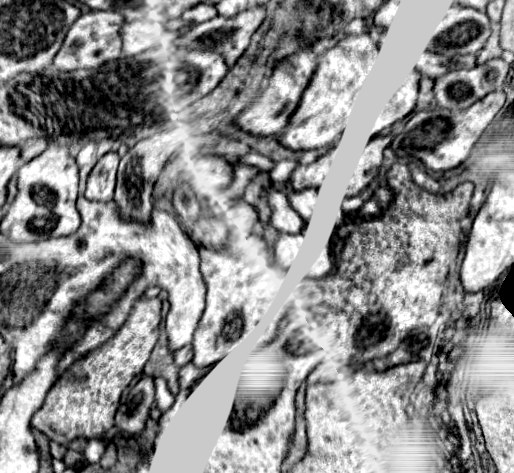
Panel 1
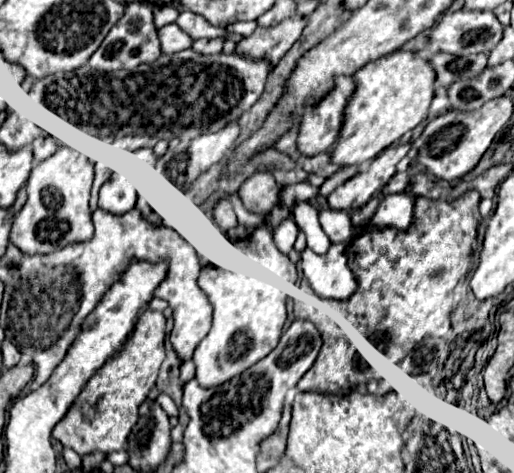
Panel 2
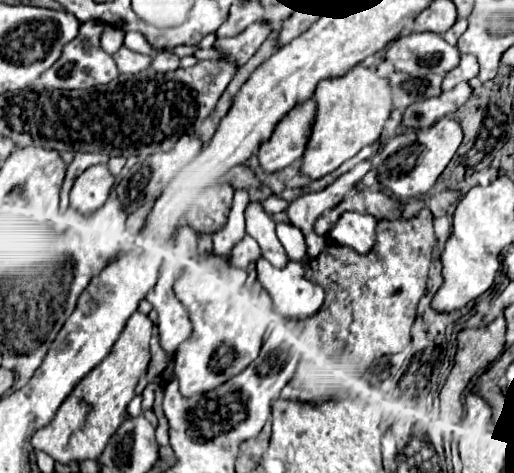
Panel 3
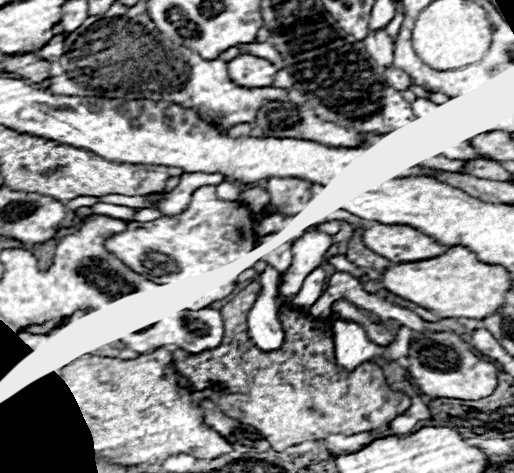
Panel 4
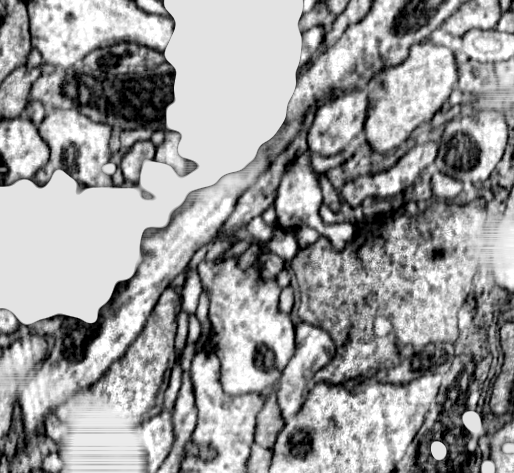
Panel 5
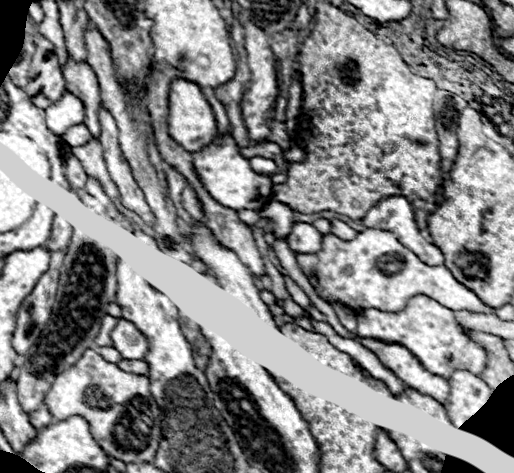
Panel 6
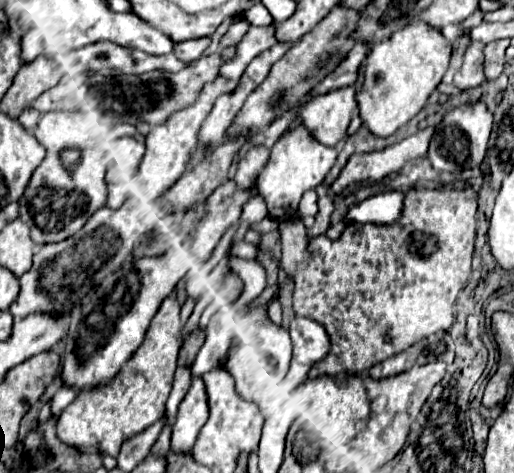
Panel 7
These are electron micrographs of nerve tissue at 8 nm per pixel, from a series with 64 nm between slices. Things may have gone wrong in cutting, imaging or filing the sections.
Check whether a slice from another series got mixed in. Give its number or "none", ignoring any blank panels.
none

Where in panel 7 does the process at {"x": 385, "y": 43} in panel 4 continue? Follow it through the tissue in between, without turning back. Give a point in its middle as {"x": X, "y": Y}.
{"x": 189, "y": 51}

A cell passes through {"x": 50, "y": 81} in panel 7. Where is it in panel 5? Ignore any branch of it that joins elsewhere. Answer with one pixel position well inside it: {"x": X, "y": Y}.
{"x": 8, "y": 103}

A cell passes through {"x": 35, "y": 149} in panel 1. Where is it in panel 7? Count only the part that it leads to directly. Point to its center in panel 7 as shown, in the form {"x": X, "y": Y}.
{"x": 30, "y": 119}

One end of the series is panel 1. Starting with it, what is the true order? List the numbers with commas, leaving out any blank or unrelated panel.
1, 2, 3, 4, 5, 6, 7

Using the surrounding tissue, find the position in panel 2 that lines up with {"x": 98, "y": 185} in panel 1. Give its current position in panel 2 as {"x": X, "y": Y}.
{"x": 109, "y": 198}

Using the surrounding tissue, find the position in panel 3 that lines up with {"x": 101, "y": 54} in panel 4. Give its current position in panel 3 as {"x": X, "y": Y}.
{"x": 19, "y": 313}

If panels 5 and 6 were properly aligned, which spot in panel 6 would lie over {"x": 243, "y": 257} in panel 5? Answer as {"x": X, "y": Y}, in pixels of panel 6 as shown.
{"x": 280, "y": 250}

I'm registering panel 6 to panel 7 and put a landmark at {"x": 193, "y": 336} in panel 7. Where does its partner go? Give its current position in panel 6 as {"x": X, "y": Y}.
{"x": 322, "y": 324}

